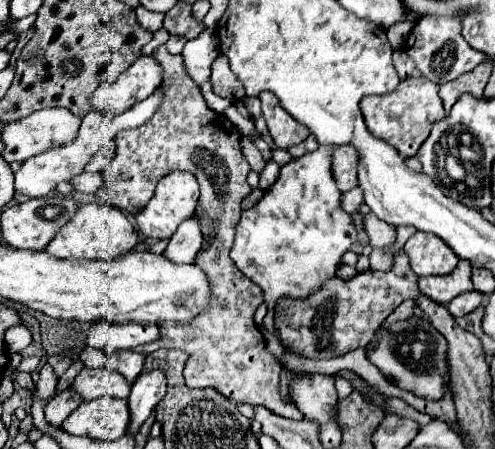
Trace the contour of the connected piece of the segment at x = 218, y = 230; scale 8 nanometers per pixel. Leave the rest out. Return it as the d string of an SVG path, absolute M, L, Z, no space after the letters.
M162 45L154 51L154 57L164 67L162 87L166 89L166 97L148 123L116 135L118 151L104 169L106 183L96 197L102 203L126 211L128 215L136 215L148 205L158 181L166 173L176 169L194 173L202 193L200 217L204 223L202 235L206 241L202 253L198 253L196 265L200 265L210 277L214 299L210 301L208 313L198 317L198 321L192 321L190 325L158 325L162 339L140 345L134 351L148 355L156 349L180 349L190 357L184 367L188 387L212 387L232 401L250 405L260 403L268 409L276 409L282 417L302 419L304 415L290 399L290 387L284 387L292 385L298 377L294 371L288 373L278 359L266 351L264 337L254 323L254 311L264 301L262 291L246 275L242 275L228 257L234 241L234 225L240 219L240 203L250 193L250 185L246 181L250 165L240 151L240 131L226 115L214 113L206 105L198 83L194 83L186 71L182 55L172 55Z

